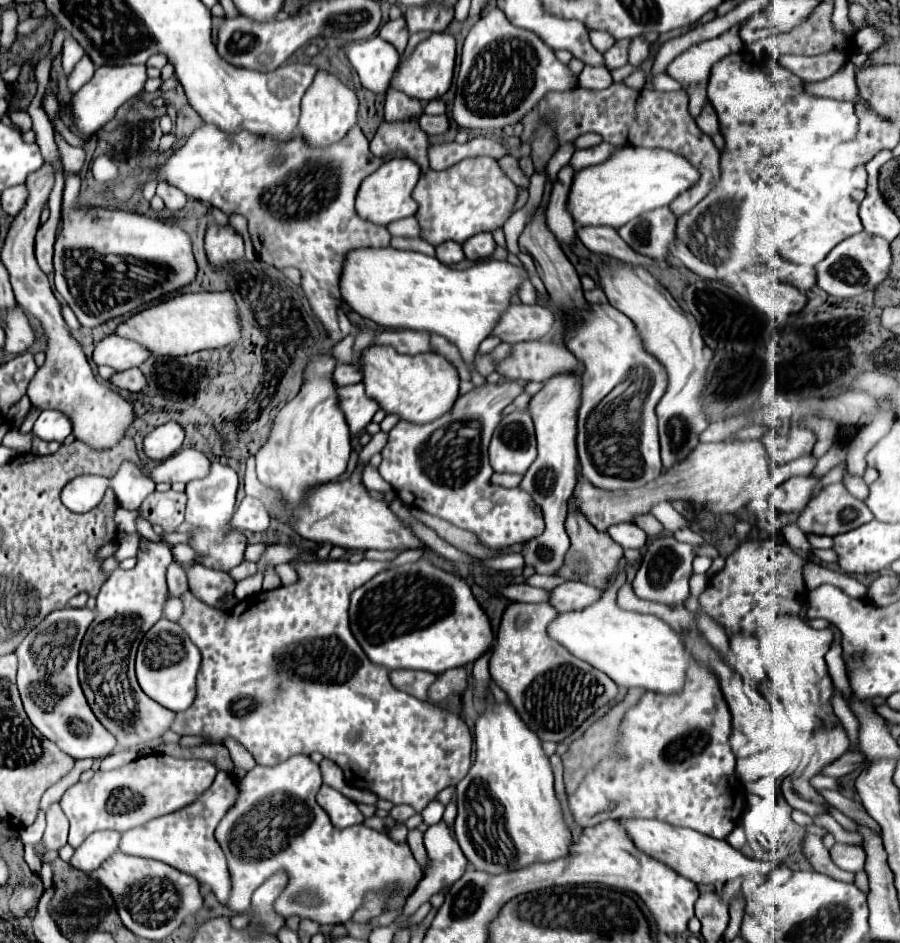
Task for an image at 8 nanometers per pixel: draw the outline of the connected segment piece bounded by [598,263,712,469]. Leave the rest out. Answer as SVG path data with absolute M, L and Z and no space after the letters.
M602 263L598 269L598 277L598 285L604 291L608 303L634 321L646 351L650 351L668 371L668 391L656 407L662 465L664 469L668 469L676 461L682 461L686 453L698 445L698 435L708 427L708 419L700 403L700 393L704 387L702 379L710 365L712 351L704 345L700 325L694 321L694 317L680 309L666 287L646 267Z

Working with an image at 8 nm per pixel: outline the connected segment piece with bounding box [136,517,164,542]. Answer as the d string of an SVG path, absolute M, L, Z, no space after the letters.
M142 517L137 518L136 527L138 532L150 541L157 542L161 541L164 538L164 534L156 534L153 530L152 525L145 519L142 519Z

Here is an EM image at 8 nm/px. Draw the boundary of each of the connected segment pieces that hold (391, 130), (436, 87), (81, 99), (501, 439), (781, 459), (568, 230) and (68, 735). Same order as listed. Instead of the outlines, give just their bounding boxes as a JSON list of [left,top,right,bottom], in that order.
[[370,119,430,175],[394,33,456,101],[72,65,146,135],[490,411,536,475],[760,425,816,467],[546,163,576,243],[16,607,116,759]]

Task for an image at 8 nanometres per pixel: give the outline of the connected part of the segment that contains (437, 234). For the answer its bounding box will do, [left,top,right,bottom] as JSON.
[412,157,516,245]

